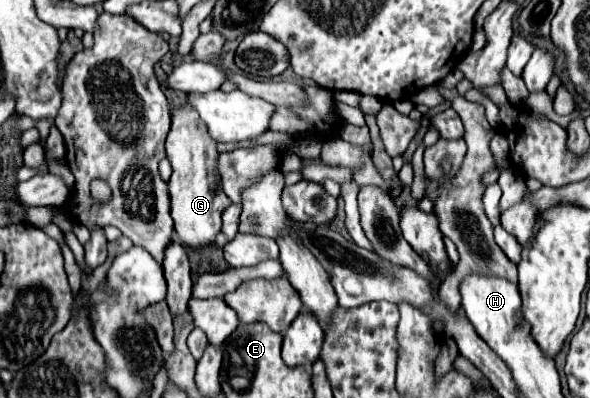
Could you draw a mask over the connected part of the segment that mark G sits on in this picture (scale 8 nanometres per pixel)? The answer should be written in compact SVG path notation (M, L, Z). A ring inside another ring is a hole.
M189 103L171 107L171 131L165 141L167 159L173 167L169 179L169 195L173 195L171 217L175 231L183 245L199 247L215 241L221 231L221 215L231 205L231 199L221 189L221 177L217 173L217 141L211 139L197 111Z

